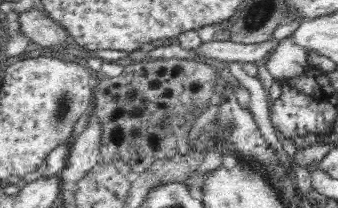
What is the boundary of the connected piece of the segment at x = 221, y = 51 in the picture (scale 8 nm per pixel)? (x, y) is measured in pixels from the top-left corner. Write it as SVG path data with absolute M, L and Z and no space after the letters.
M277 39L268 40L253 45L245 45L229 41L210 41L196 48L199 58L210 58L218 61L228 62L256 62L262 63L266 60L268 53L276 46Z

